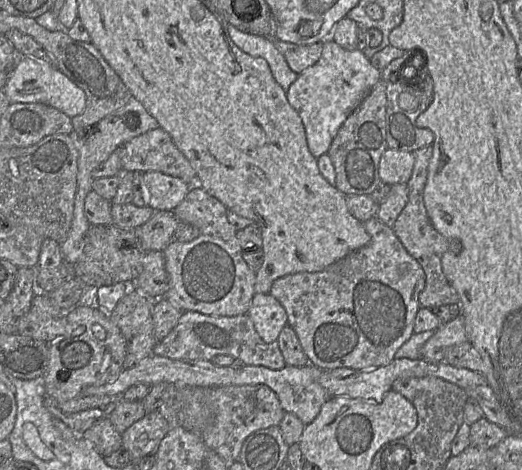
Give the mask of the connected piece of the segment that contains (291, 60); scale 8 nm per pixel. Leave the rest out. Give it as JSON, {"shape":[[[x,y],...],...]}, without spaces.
{"shape":[[[277,38],[272,40],[278,51],[285,57],[289,67],[297,74],[314,65],[322,55],[323,42],[296,45]]]}

